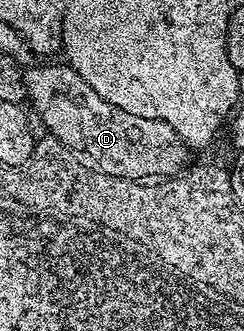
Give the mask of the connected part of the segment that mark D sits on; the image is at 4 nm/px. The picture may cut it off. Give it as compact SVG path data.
M45 62L42 68L24 69L25 94L28 103L33 103L32 111L35 116L37 111L38 118L45 123L44 131L48 135L63 142L63 146L67 146L72 152L84 158L98 172L106 172L124 180L153 182L158 178L168 178L185 171L190 163L191 149L177 137L171 126L167 126L167 122L139 114L127 114L127 110L119 106L111 106L111 102L99 98L99 94L95 94L95 90L91 90L91 86L87 86L83 78L79 78L77 71L68 62L49 63L53 62Z

